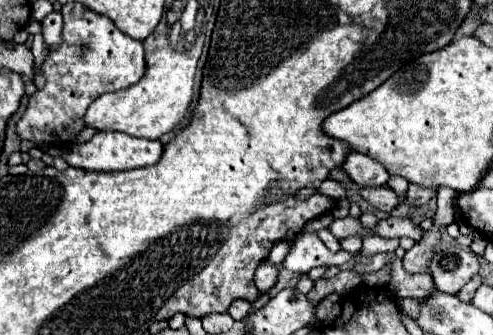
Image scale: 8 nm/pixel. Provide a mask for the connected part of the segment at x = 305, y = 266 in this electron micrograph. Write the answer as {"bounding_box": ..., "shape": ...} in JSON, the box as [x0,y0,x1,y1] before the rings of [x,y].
{"bounding_box":[284,234,354,274],"shape":[[[302,234],[302,236],[298,236],[288,258],[284,260],[284,268],[288,268],[290,272],[296,272],[296,274],[306,274],[314,266],[322,266],[322,264],[340,266],[346,260],[350,260],[352,256],[354,254],[344,252],[344,250],[340,250],[336,254],[330,252],[316,234]]]}

